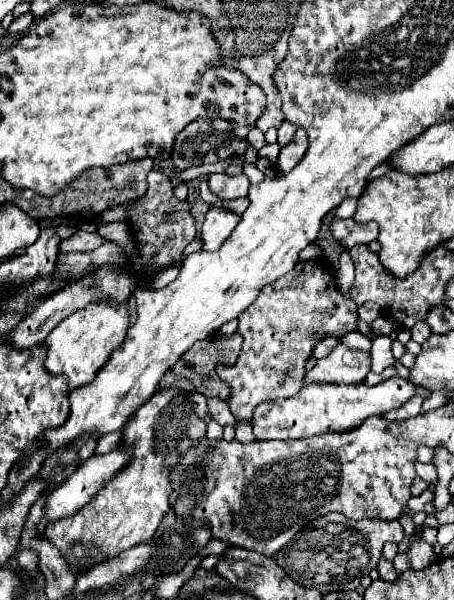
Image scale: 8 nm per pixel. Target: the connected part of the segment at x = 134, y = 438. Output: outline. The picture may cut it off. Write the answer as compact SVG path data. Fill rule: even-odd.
M178 387L160 389L142 407L138 407L138 411L122 427L120 447L124 447L130 453L130 461L108 483L104 483L104 487L96 493L96 497L92 497L90 503L86 503L78 513L70 515L70 517L62 517L58 521L50 521L44 529L44 535L60 551L64 551L64 555L66 555L68 545L74 541L86 543L88 547L98 547L98 551L92 551L94 563L102 561L102 559L116 557L120 551L148 541L154 535L154 531L158 529L162 517L170 511L170 499L168 499L172 493L170 473L172 473L174 465L180 461L180 457L184 453L188 453L192 447L196 447L204 435L206 435L206 423L204 423L204 419L200 419L196 415L192 399L190 399L190 391L184 391Z

